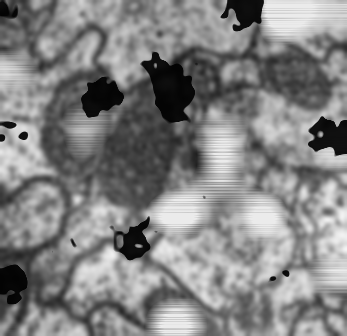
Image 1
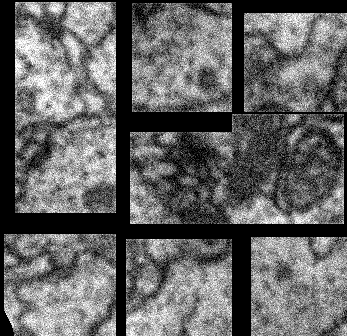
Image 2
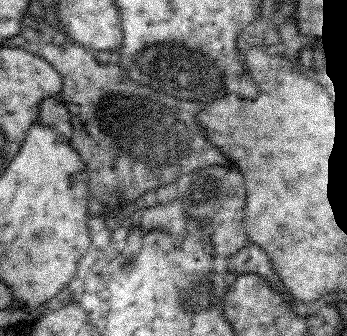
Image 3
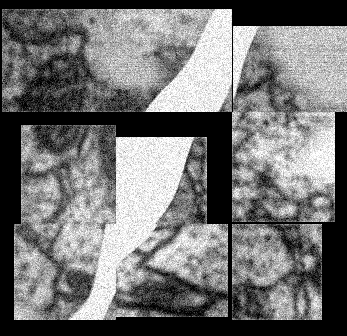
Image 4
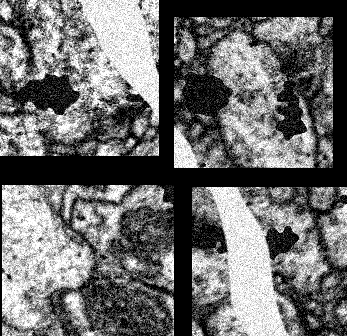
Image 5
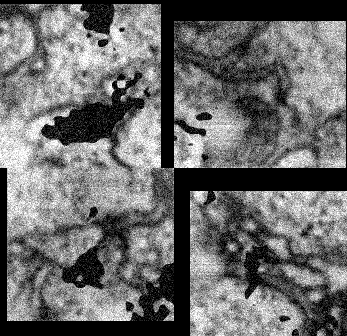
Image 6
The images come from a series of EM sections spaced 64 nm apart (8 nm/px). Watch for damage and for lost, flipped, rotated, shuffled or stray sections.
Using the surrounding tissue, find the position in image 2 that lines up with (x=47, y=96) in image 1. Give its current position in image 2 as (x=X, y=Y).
(x=334, y=184)

